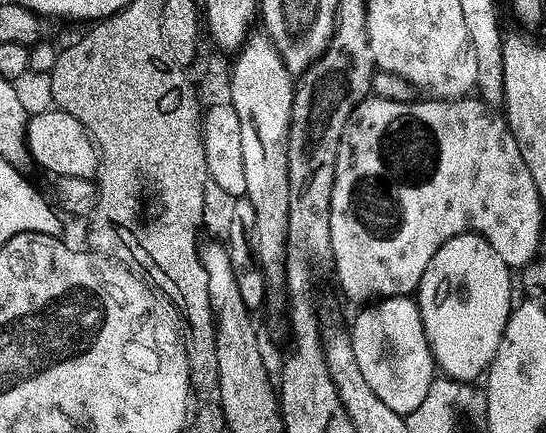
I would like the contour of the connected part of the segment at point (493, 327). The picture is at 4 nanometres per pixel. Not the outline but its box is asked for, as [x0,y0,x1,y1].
[416,233,512,381]

